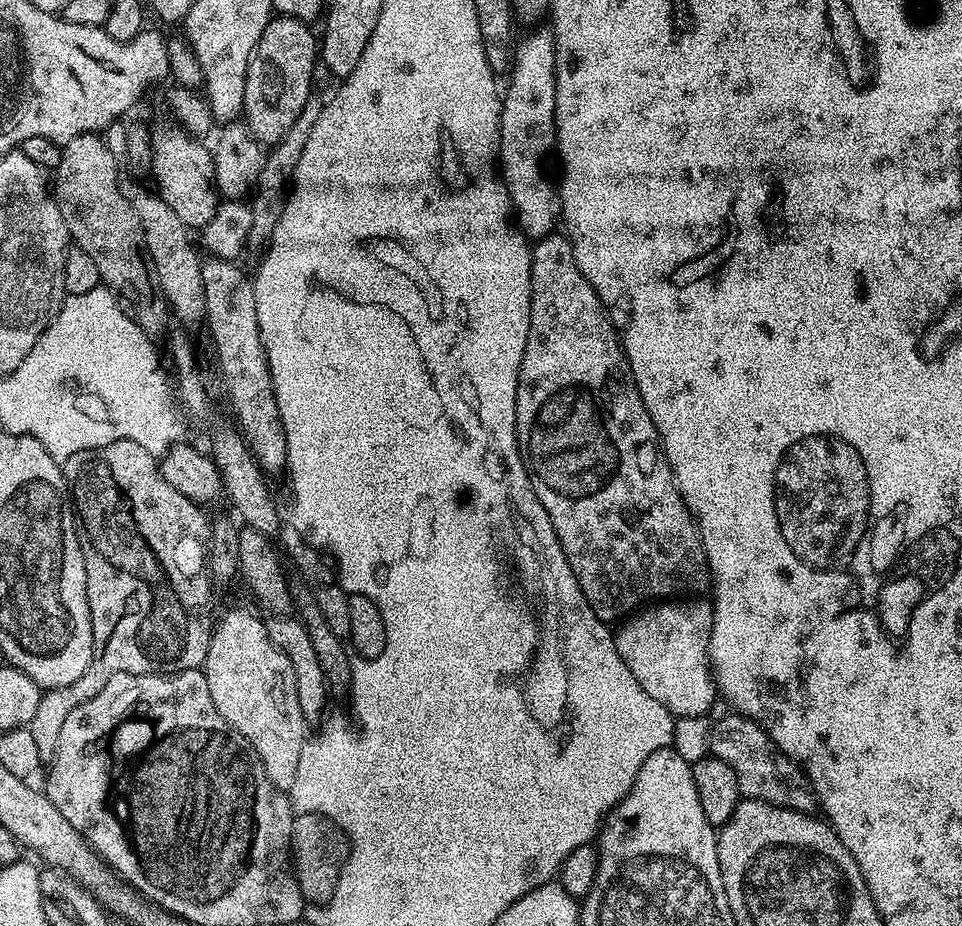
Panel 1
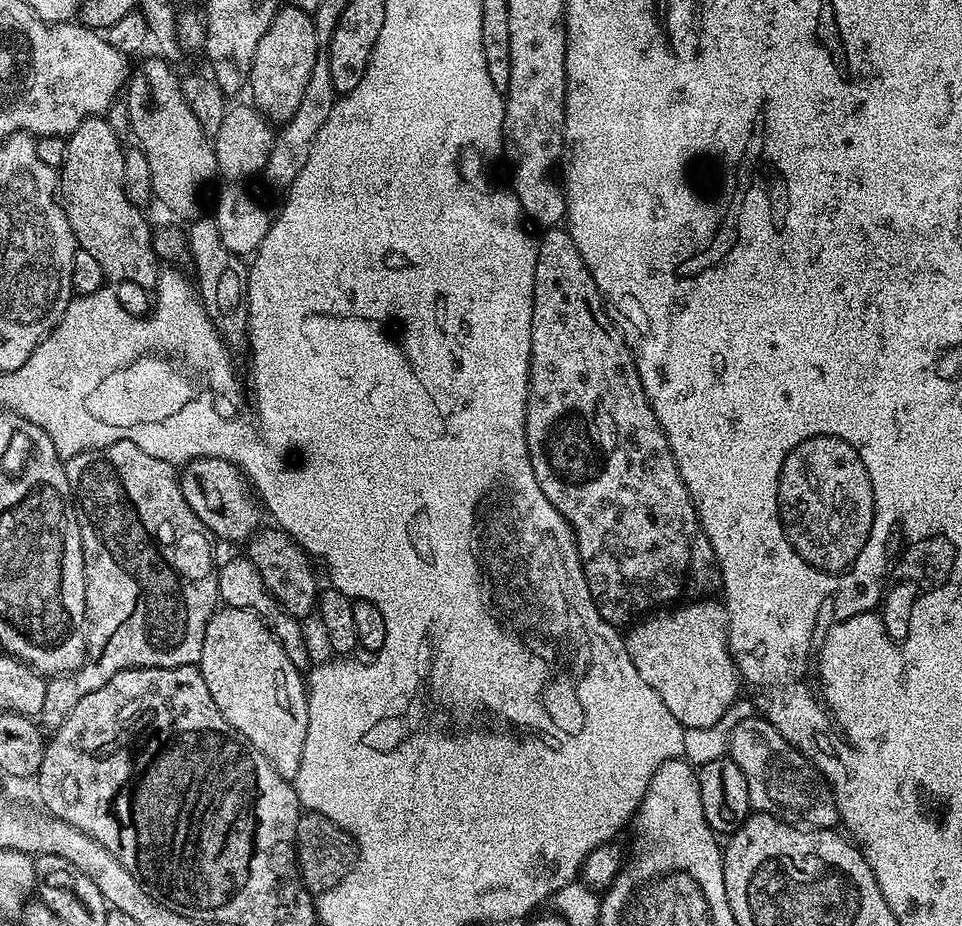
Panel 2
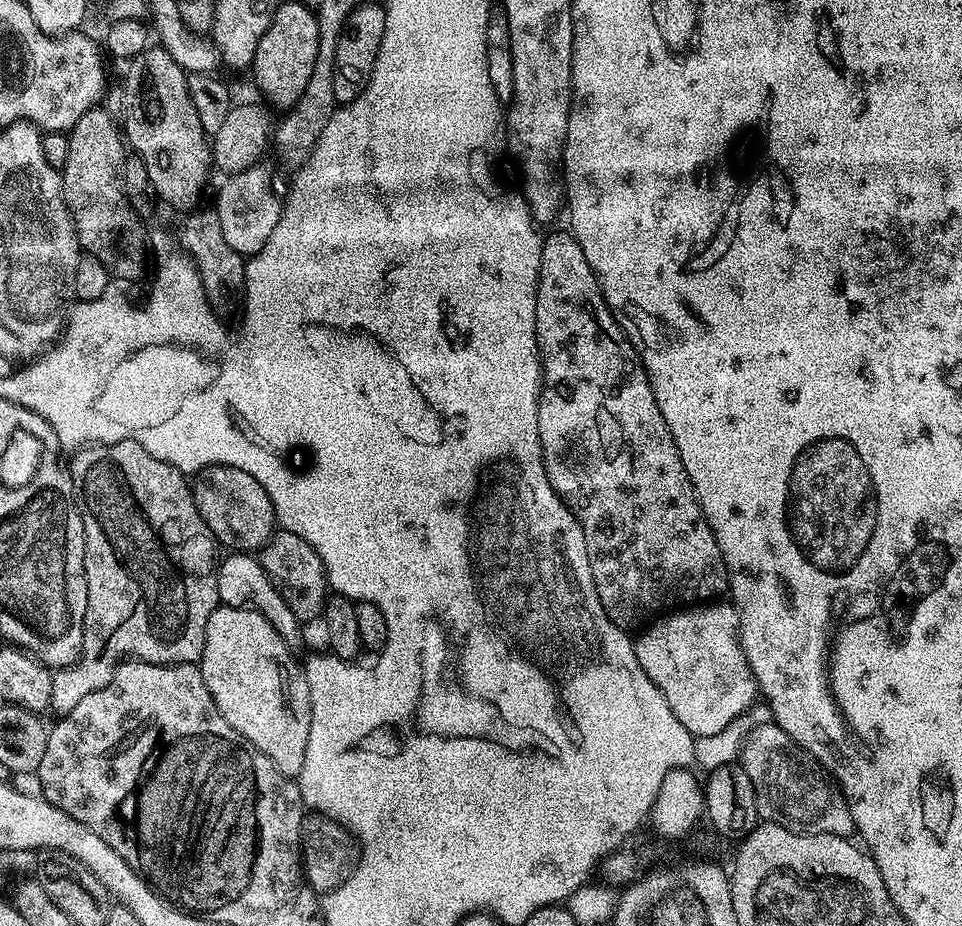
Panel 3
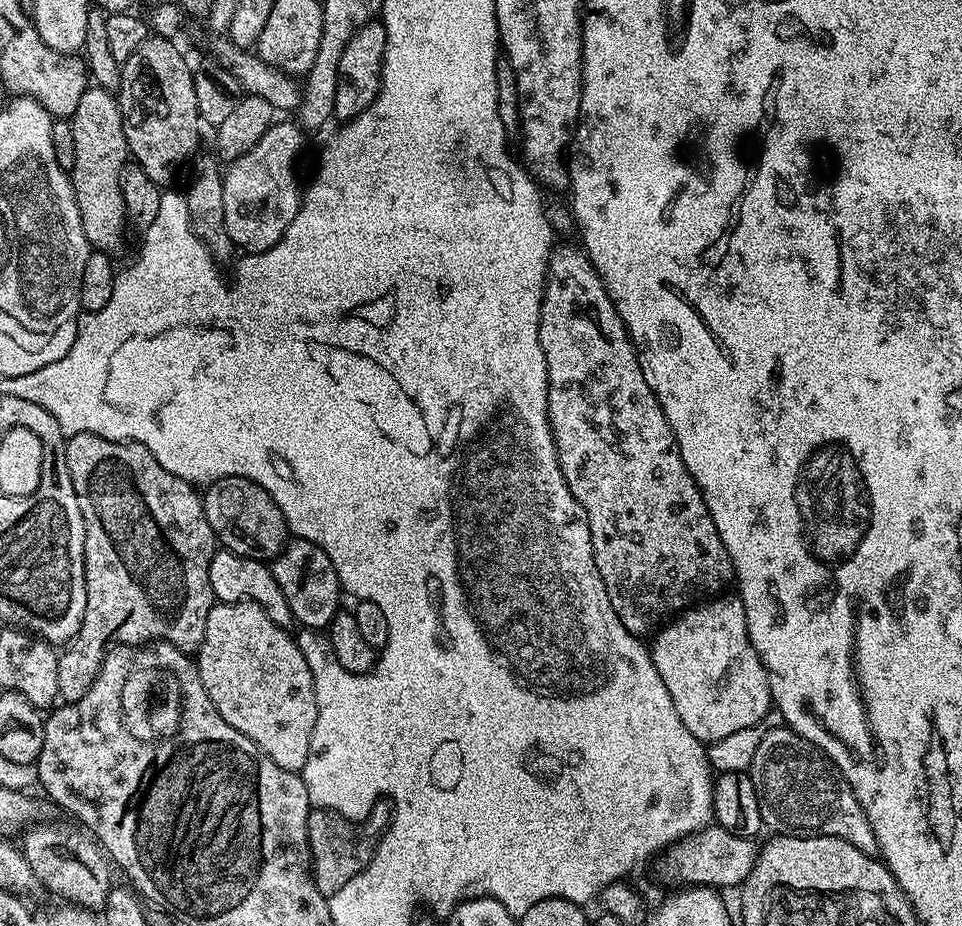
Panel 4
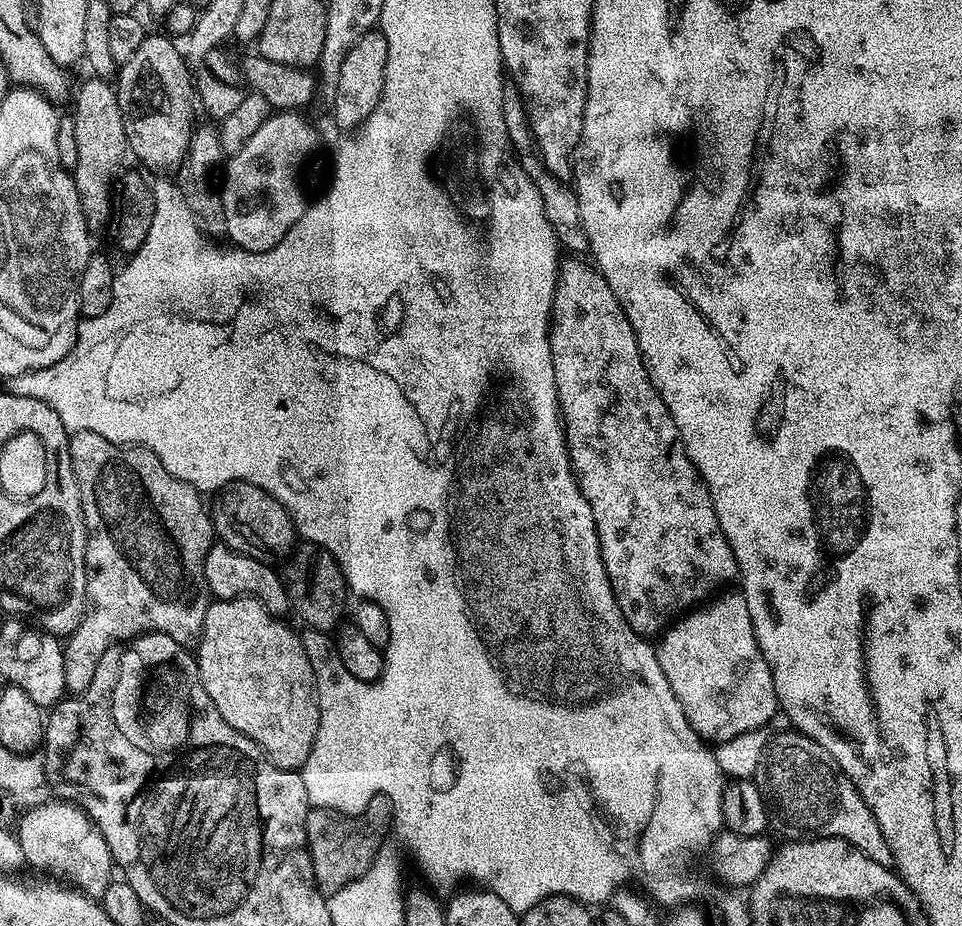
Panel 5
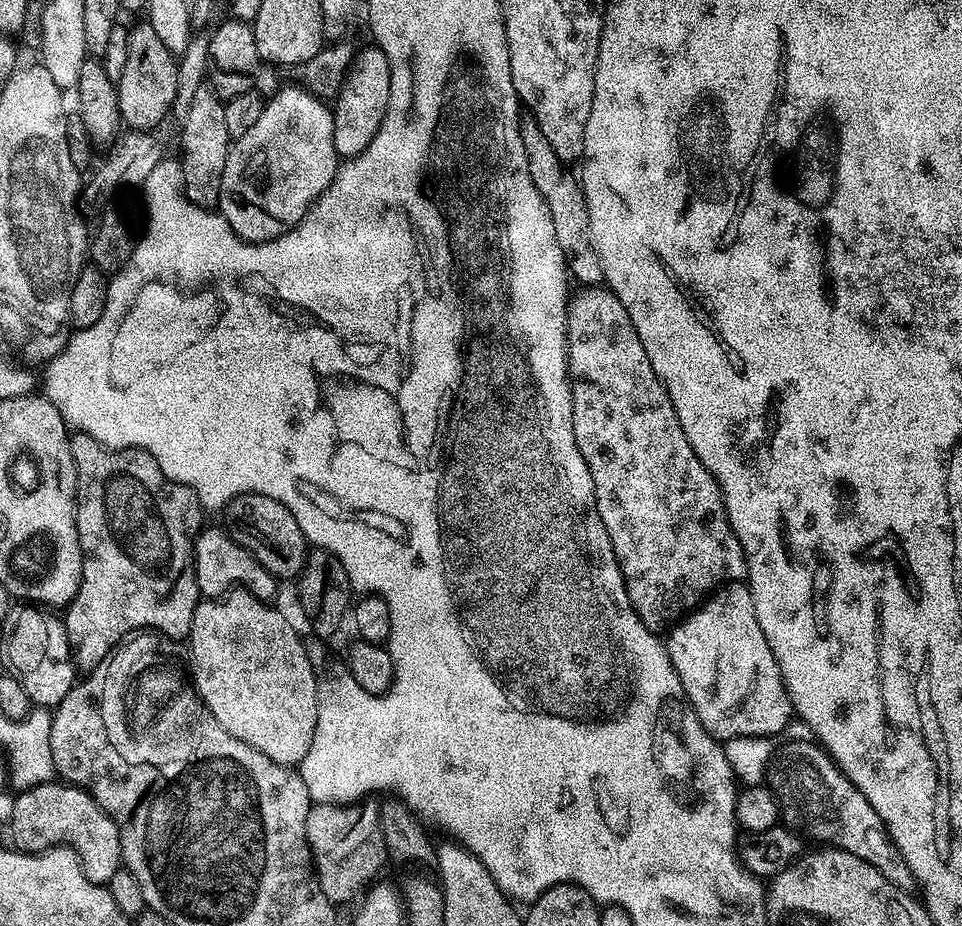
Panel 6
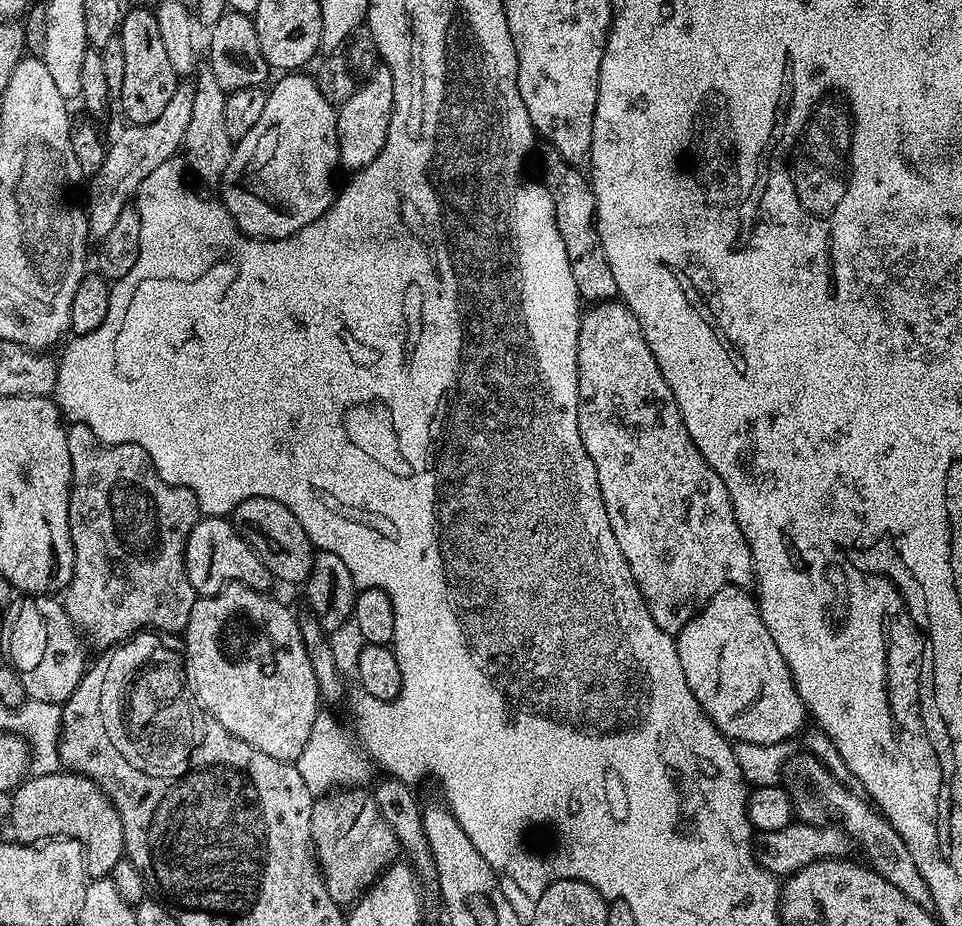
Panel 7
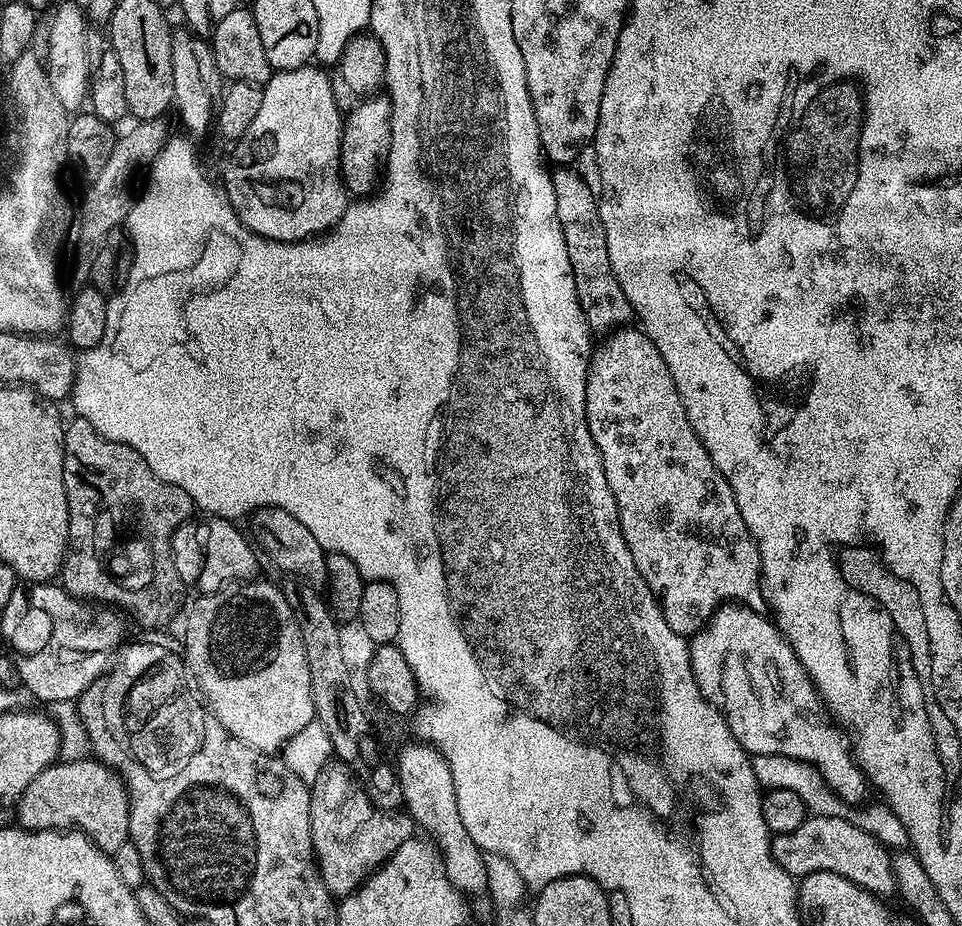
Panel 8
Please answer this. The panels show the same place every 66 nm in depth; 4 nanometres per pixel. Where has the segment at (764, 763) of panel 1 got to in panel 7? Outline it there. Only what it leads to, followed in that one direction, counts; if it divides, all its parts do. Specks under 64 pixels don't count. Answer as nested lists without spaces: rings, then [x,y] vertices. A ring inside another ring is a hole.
[[[812,756],[795,757],[784,765],[783,787],[788,790],[792,799],[792,810],[795,819],[801,824],[823,824],[839,826],[864,851],[867,863],[886,882],[898,886],[910,902],[923,908],[932,908],[930,886],[926,886],[926,878],[922,878],[918,865],[910,850],[906,850],[906,842],[892,829],[892,823],[884,819],[879,811],[863,795],[851,792],[840,780],[835,780],[828,773],[828,768],[822,761]]]

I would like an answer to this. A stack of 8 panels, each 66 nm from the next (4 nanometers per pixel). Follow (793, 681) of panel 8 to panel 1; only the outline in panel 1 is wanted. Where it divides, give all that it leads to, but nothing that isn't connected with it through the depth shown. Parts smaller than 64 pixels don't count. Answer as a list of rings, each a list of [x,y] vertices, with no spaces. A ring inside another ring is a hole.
[[[677,598],[671,602],[656,602],[651,606],[641,607],[615,629],[614,635],[618,654],[622,654],[622,662],[626,662],[630,674],[638,678],[638,686],[642,686],[642,690],[646,690],[646,694],[650,694],[654,702],[662,702],[662,706],[666,706],[666,710],[673,718],[704,718],[709,715],[707,712],[711,710],[712,703],[718,700],[718,689],[708,659],[711,633],[711,603],[704,598]]]

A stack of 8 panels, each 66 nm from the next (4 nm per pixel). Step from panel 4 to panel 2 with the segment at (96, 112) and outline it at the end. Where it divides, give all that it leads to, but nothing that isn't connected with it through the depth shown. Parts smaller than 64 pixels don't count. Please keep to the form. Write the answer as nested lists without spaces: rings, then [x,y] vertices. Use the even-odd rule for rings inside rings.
[[[103,115],[83,120],[66,140],[68,153],[64,165],[58,168],[58,199],[78,247],[102,266],[105,281],[155,289],[158,257],[154,232],[144,221],[145,213],[133,206],[124,193],[125,149],[120,148],[119,139]]]

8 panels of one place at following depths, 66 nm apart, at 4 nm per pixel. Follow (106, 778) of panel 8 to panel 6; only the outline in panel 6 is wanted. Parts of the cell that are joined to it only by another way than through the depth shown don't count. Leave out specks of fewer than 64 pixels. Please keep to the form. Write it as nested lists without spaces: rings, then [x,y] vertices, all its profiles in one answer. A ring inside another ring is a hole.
[[[63,782],[39,784],[33,788],[25,788],[20,796],[12,804],[12,840],[21,852],[43,852],[45,848],[67,846],[76,851],[80,859],[82,870],[91,884],[107,885],[110,878],[114,878],[116,872],[121,871],[120,858],[120,831],[107,814],[100,809],[89,792]]]

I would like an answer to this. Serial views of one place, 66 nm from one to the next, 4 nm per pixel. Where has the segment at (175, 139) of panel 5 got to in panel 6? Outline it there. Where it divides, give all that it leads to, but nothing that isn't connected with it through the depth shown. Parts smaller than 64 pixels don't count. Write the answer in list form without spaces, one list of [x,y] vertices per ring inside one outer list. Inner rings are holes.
[[[140,22],[129,33],[130,50],[126,54],[126,70],[118,81],[120,118],[132,130],[156,130],[176,104],[178,90],[177,57],[158,39],[147,22]]]

